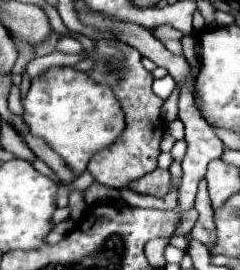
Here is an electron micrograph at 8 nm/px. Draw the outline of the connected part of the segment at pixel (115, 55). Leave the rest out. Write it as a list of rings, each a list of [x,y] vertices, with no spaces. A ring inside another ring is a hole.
[[[94,41],[92,59],[94,59],[94,65],[86,73],[94,83],[108,85],[114,91],[126,117],[126,129],[120,133],[114,145],[108,145],[106,149],[98,151],[94,159],[90,159],[88,171],[98,183],[106,187],[122,189],[122,187],[128,187],[130,181],[136,181],[138,177],[144,177],[146,173],[156,169],[160,139],[166,131],[166,121],[162,119],[162,113],[160,113],[160,107],[164,101],[154,95],[152,73],[144,69],[142,55],[134,47],[122,41]]]

